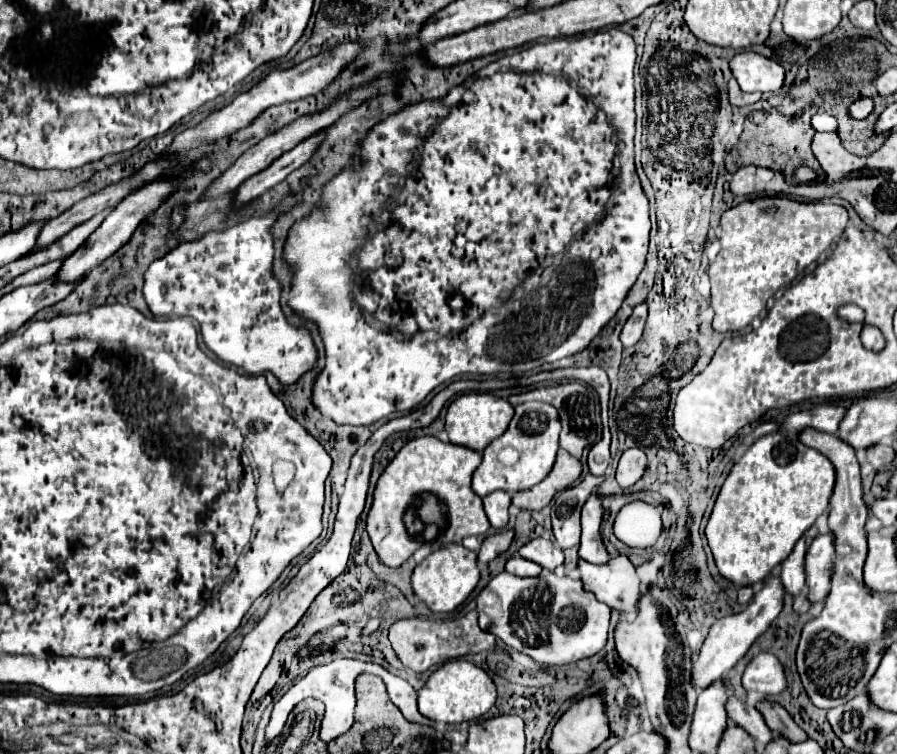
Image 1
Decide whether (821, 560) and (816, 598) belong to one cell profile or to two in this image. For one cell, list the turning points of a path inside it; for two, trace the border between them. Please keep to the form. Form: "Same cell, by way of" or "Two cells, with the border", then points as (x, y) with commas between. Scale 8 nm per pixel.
Same cell, by way of (820, 578)

